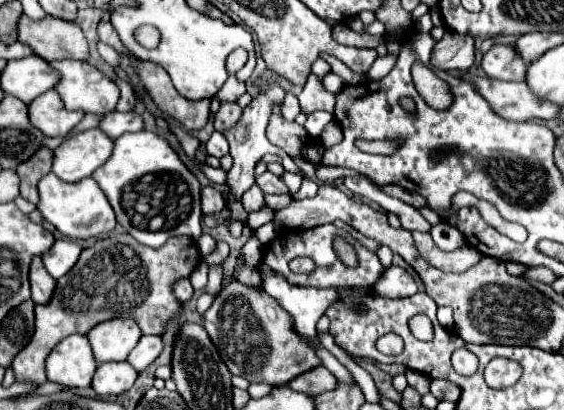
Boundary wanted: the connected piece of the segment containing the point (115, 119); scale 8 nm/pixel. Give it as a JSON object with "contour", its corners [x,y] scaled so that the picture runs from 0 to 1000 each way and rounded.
{"contour":[[[193,273],[179,288],[176,312],[197,337],[211,337],[222,322],[246,322],[254,317],[254,293],[236,273]]]}

